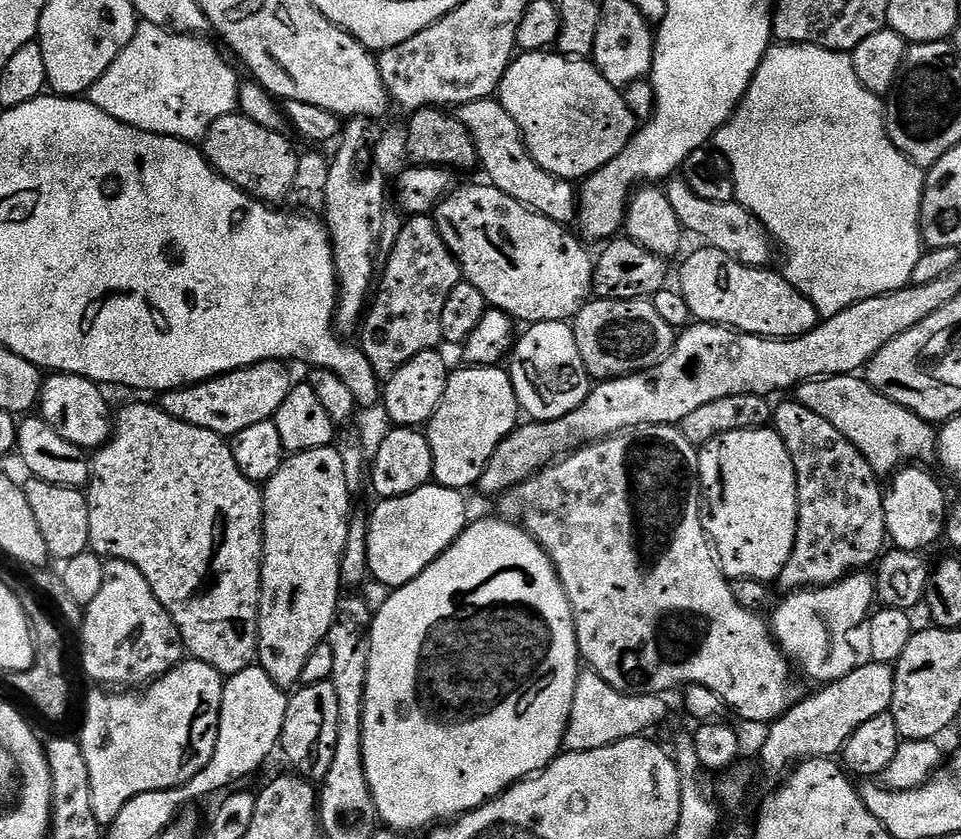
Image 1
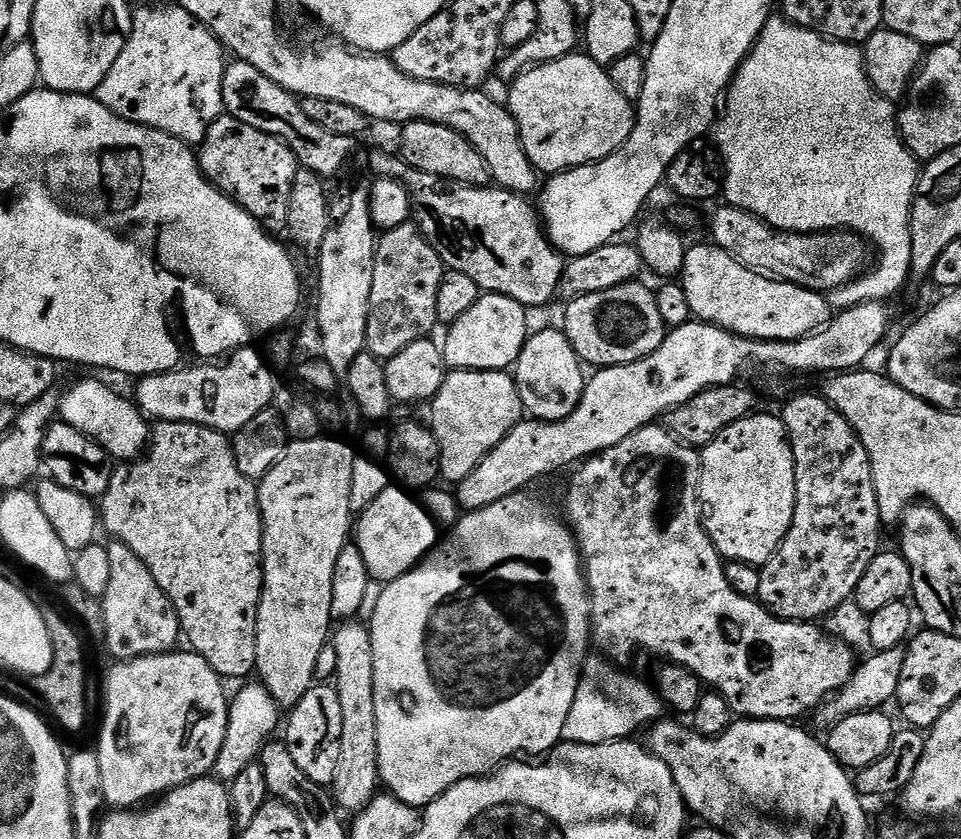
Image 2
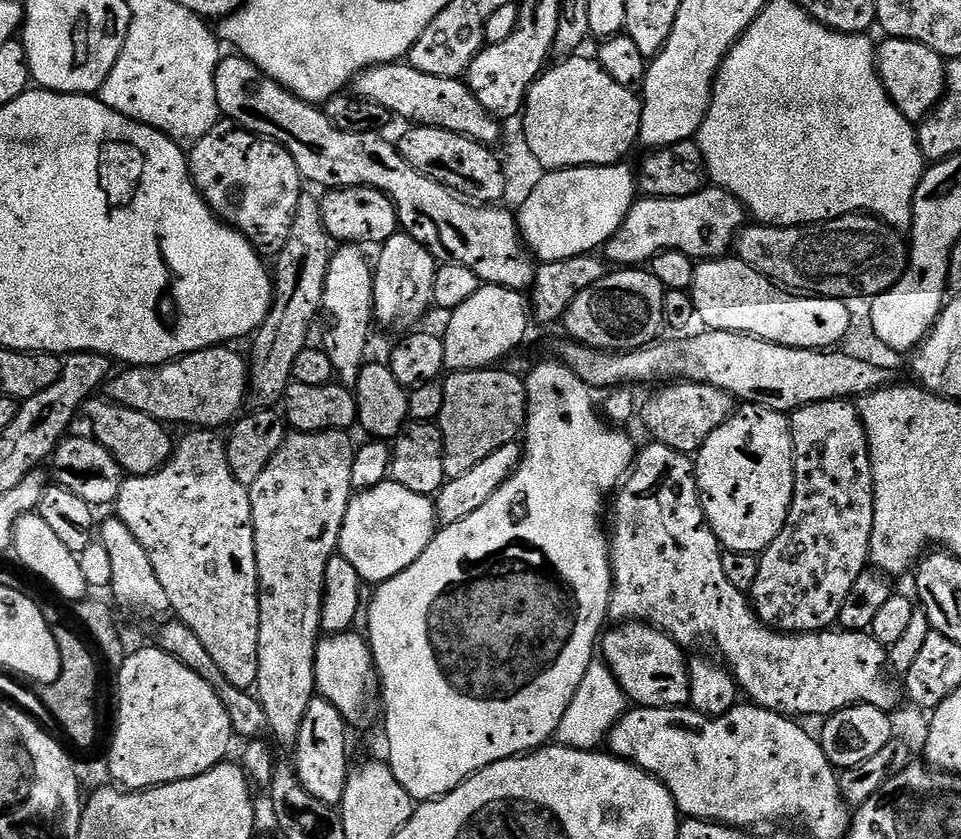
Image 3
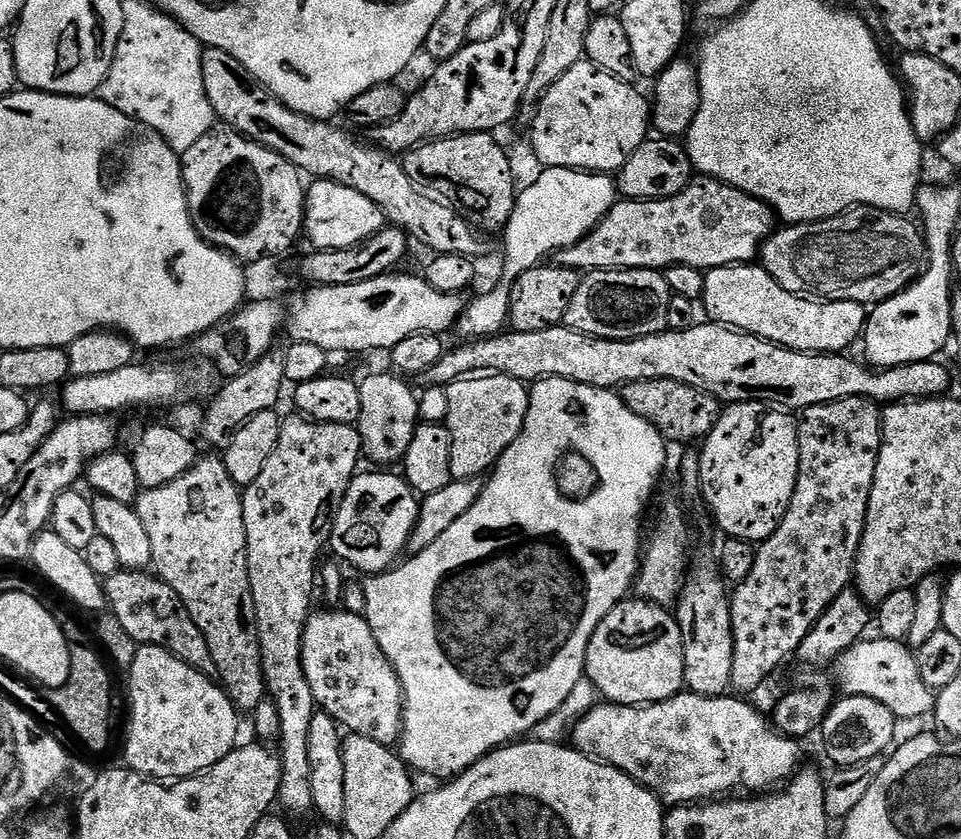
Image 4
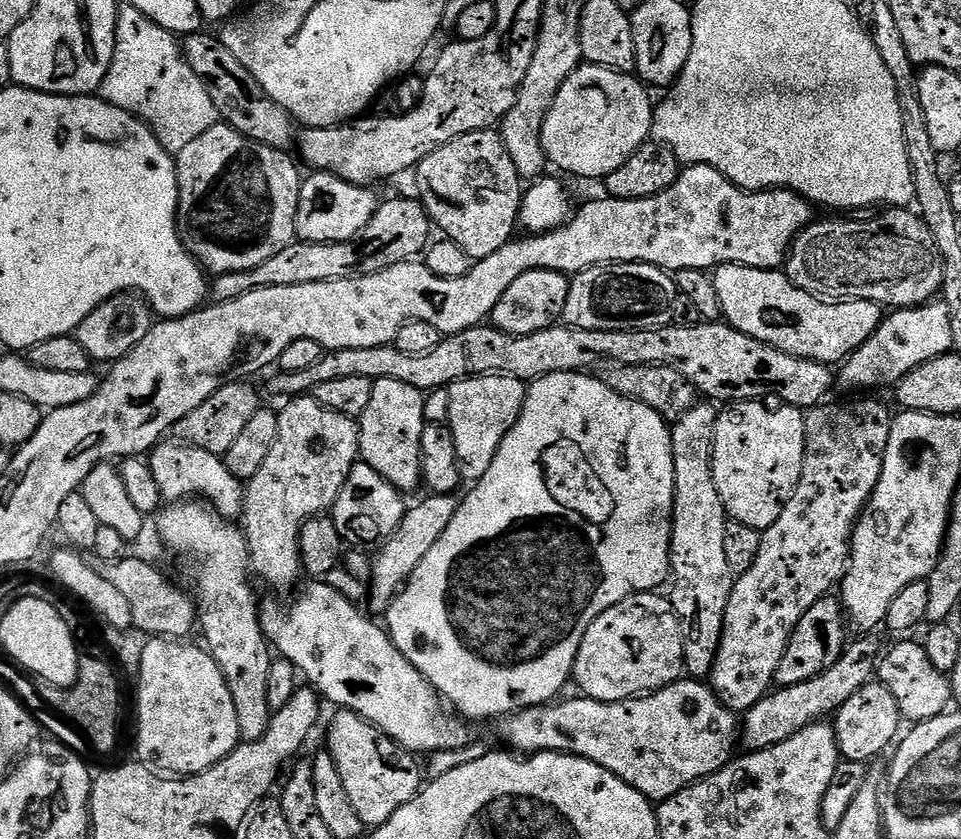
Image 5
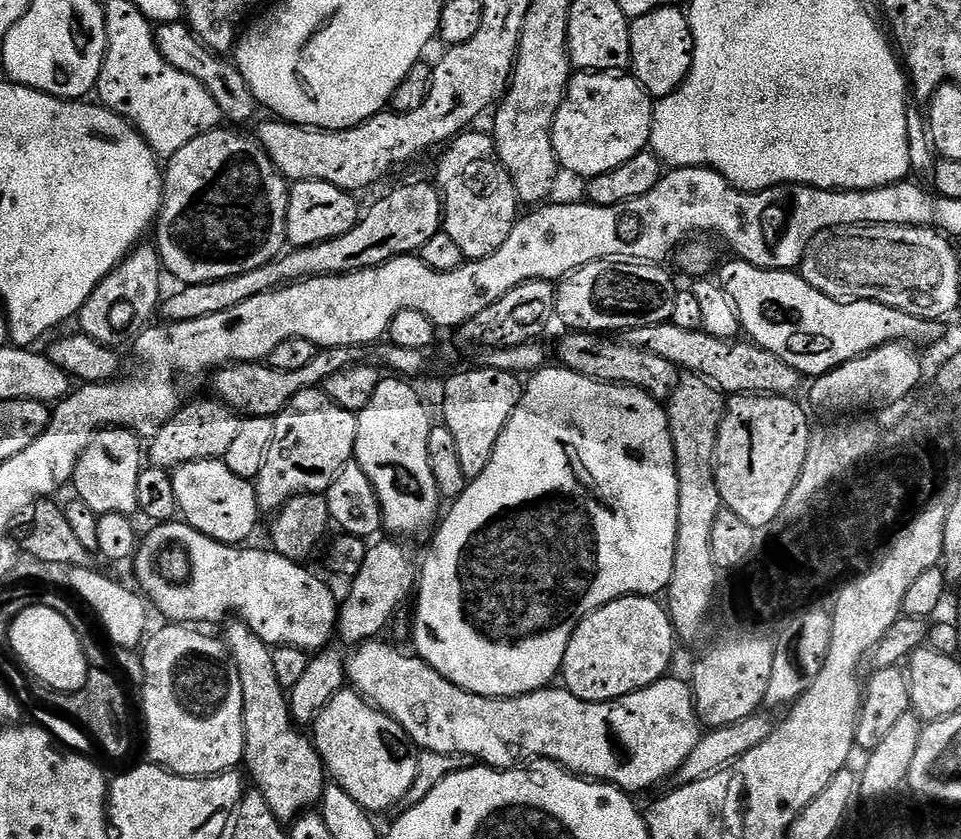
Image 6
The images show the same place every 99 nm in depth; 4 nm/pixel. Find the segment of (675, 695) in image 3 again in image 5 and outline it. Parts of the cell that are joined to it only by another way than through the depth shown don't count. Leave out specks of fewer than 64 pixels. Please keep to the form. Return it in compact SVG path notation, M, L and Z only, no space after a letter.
M638 592L594 618L572 667L575 687L587 699L607 704L634 700L675 684L685 675L680 623L671 599L660 595L664 594Z

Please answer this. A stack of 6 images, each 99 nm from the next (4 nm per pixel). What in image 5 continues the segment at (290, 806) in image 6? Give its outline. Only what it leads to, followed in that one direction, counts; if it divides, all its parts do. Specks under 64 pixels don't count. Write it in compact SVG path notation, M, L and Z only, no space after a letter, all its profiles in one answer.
M204 502L169 503L155 517L154 523L160 531L161 542L174 555L185 556L196 564L194 600L198 605L198 628L201 633L204 631L203 643L230 686L241 741L261 739L272 723L268 695L274 652L260 625L258 600L256 604L252 584L248 581L250 561L244 533Z

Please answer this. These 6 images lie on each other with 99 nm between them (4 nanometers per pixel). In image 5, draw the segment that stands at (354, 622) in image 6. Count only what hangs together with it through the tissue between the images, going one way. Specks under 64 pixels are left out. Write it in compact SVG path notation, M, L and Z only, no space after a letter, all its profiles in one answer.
M428 494L425 500L405 511L402 522L398 522L398 530L394 530L392 537L380 545L378 551L371 557L372 578L367 589L366 604L380 614L387 613L400 589L408 583L409 578L418 570L418 562L426 558L426 553L434 547L434 542L442 538L442 534L450 526L450 518L458 510L461 501L455 495Z

